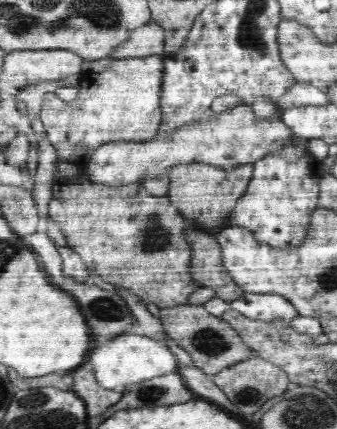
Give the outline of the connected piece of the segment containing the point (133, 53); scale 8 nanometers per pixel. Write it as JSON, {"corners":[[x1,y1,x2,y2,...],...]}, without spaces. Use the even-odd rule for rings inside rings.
{"corners":[[151,20,133,31,130,38,111,54,114,59,164,54,165,30,158,23]]}

